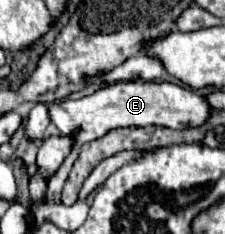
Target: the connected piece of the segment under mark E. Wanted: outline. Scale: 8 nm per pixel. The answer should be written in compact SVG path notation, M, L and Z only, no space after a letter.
M139 79L139 81L111 83L108 87L98 90L97 93L77 99L77 101L55 103L55 105L51 105L49 113L51 113L53 123L59 127L59 131L67 137L73 137L73 149L71 149L69 157L65 159L65 163L59 167L59 171L49 179L47 193L45 193L47 203L53 203L53 201L59 203L63 183L65 183L65 179L71 171L71 163L77 159L77 153L83 143L95 141L119 127L147 127L147 125L161 125L161 127L169 127L169 129L197 127L197 125L205 123L205 117L209 115L209 105L205 105L205 99L188 86Z

